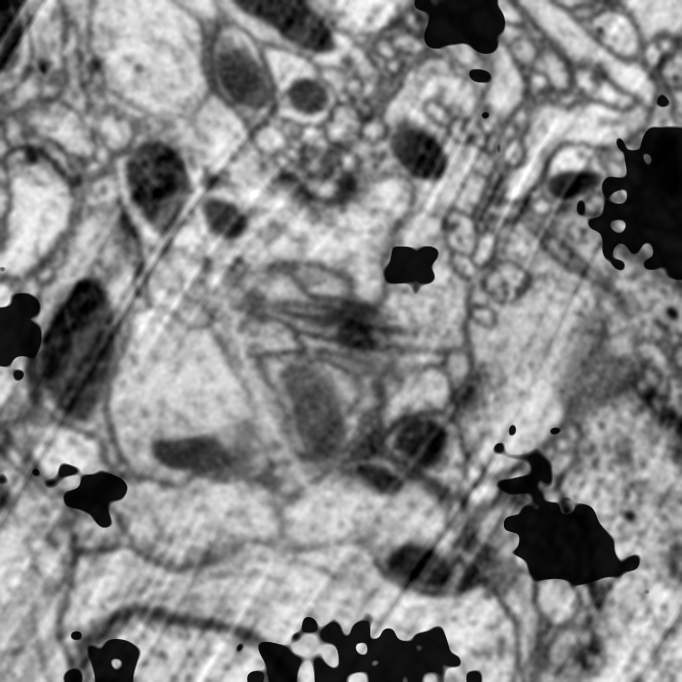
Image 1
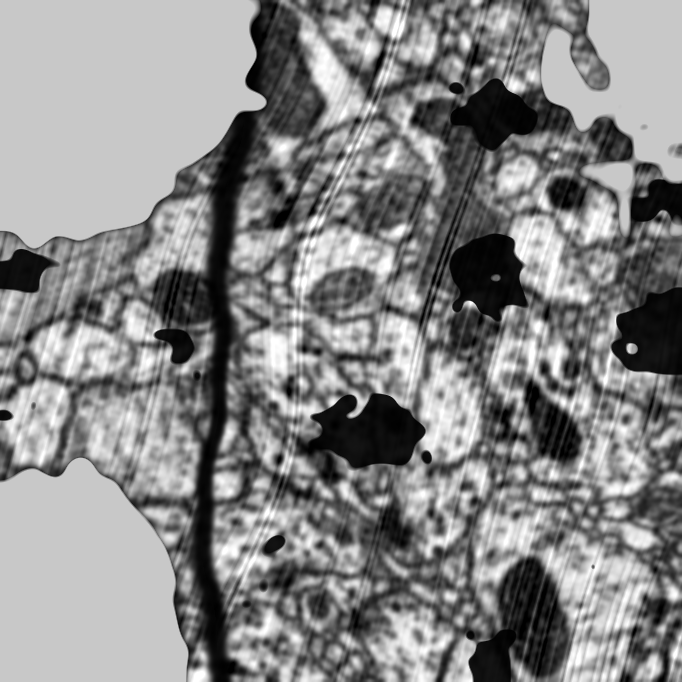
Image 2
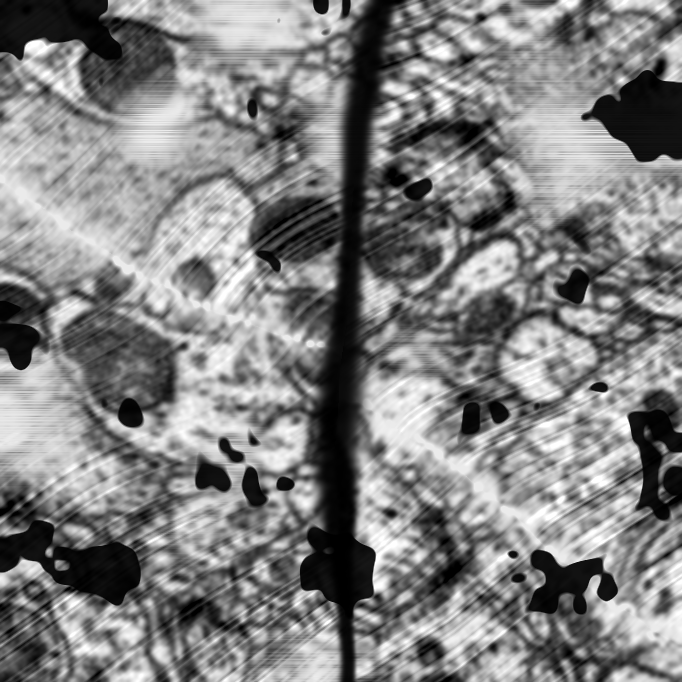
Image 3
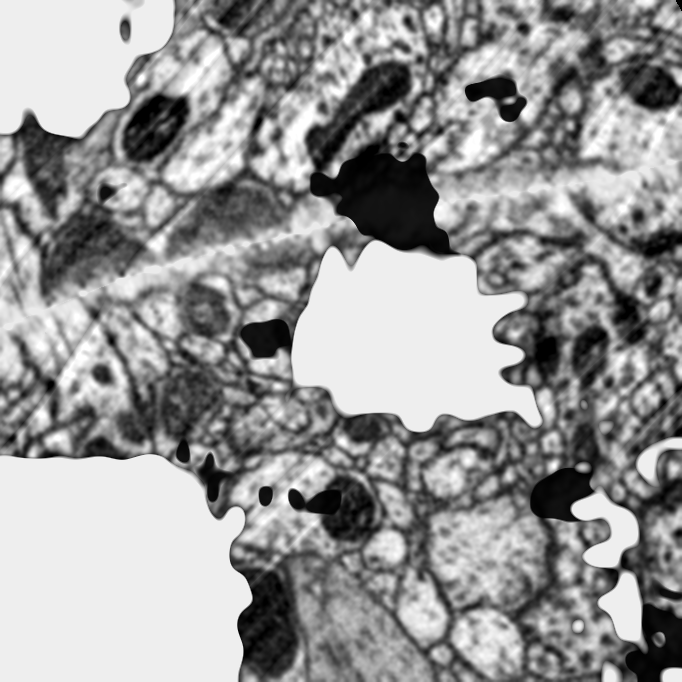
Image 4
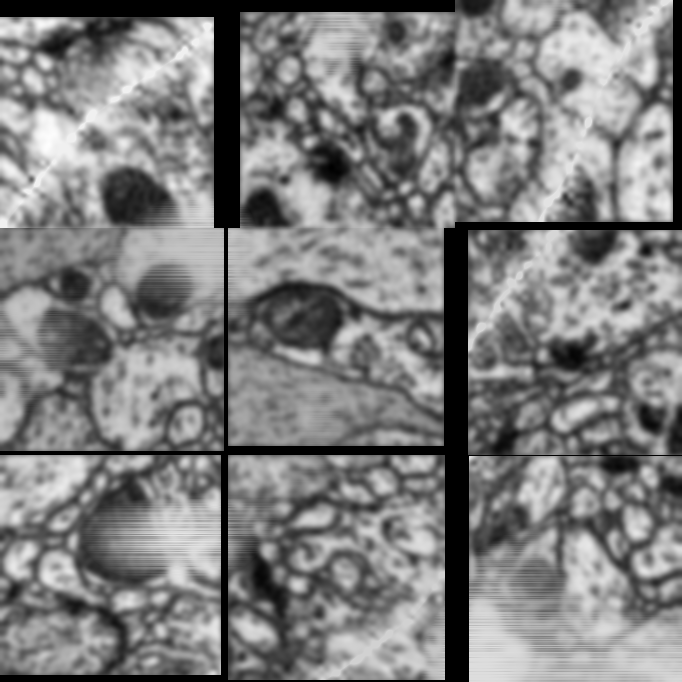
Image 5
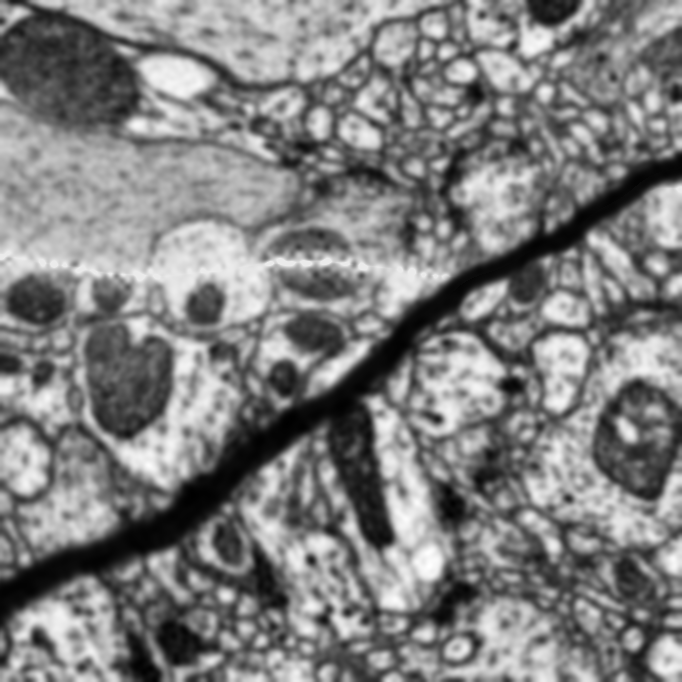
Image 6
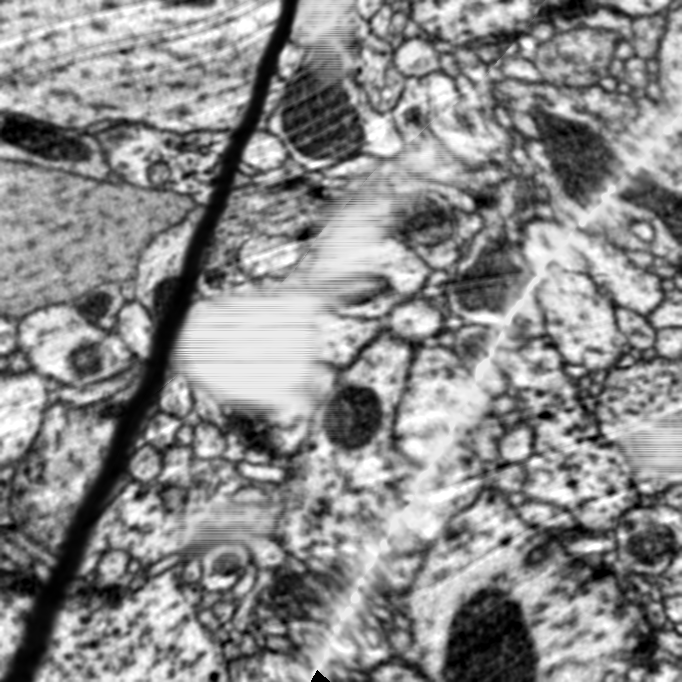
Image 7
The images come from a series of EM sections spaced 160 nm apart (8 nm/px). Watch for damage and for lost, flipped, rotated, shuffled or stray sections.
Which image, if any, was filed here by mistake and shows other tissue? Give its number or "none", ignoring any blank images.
1

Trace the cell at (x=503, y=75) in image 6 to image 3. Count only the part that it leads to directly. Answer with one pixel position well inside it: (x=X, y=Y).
(x=466, y=34)

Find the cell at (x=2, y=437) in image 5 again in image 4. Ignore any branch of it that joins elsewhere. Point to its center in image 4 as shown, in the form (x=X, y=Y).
(x=487, y=638)

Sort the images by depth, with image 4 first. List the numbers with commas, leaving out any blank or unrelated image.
4, 2, 7, 5, 3, 6

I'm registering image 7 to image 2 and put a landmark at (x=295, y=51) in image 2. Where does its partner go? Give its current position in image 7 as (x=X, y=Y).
(x=331, y=81)

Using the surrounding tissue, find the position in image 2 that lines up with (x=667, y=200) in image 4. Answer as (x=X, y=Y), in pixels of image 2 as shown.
(x=392, y=652)

